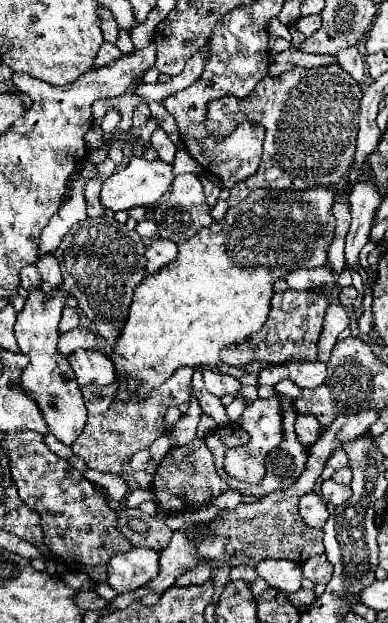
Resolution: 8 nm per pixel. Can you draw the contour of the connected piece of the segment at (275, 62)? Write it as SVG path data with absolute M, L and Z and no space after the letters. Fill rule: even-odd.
M290 47L288 51L276 55L268 67L268 73L272 77L276 75L282 75L284 71L290 71L298 65L310 65L310 67L320 67L320 65L332 65L336 63L336 57L332 55L306 55L306 53L300 53L296 51L294 47Z

